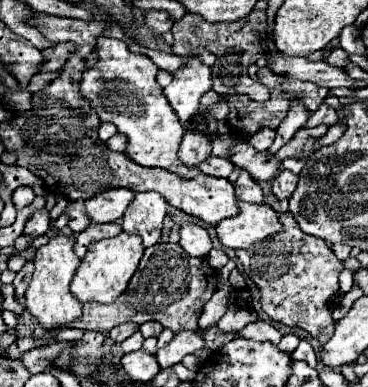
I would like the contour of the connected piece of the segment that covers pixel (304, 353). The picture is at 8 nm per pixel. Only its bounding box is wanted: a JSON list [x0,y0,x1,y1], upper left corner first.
[293,339,317,367]

